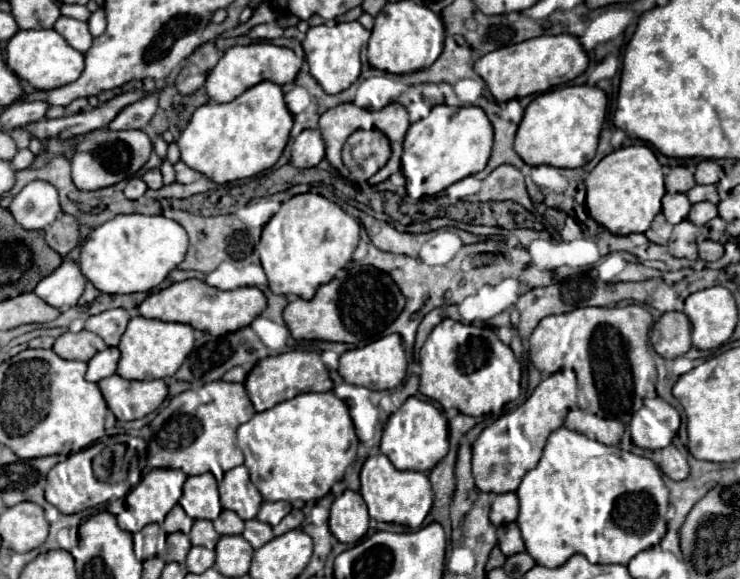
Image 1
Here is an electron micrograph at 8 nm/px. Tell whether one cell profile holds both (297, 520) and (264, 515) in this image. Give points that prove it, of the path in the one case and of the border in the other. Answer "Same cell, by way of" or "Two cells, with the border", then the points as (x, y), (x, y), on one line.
Two cells, with the border (272, 527), (277, 526), (291, 512), (294, 505)

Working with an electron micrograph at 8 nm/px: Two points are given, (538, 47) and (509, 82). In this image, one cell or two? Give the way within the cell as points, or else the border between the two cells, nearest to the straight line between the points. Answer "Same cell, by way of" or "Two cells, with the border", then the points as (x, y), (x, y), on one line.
Same cell, by way of (515, 76)

